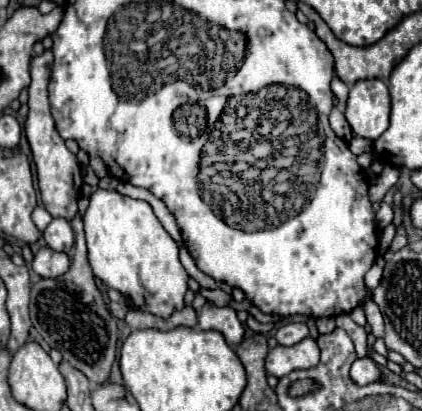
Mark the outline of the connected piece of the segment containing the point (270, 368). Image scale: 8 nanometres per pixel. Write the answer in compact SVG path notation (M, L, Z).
M311 336L293 346L275 346L273 350L269 350L269 356L265 360L267 372L277 378L283 378L293 370L311 368L317 364L319 364L319 348Z

